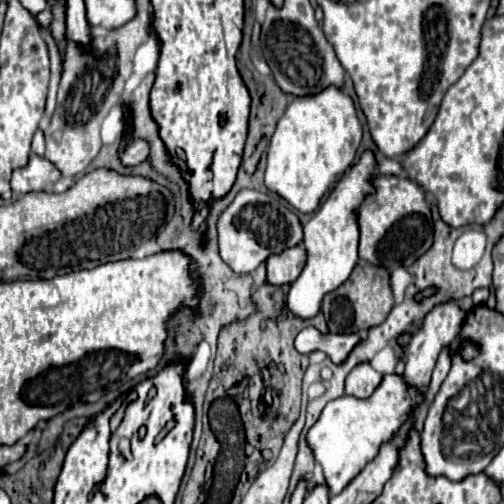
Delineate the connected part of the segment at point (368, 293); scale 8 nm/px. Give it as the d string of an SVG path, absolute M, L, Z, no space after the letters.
M358 262L352 270L348 282L332 290L332 294L324 296L322 302L322 314L326 318L326 324L330 332L334 334L352 334L352 332L364 332L388 316L388 312L394 306L394 294L390 286L390 272L382 266L372 266L368 262Z

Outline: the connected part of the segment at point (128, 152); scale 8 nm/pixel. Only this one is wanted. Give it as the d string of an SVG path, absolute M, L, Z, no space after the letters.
M136 138L136 140L132 140L132 142L126 146L126 150L122 152L120 158L122 158L122 164L124 164L124 166L136 166L136 164L140 164L142 160L148 158L148 152L150 152L148 140Z

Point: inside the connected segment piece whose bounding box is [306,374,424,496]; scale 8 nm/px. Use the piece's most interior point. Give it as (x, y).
(347, 436)

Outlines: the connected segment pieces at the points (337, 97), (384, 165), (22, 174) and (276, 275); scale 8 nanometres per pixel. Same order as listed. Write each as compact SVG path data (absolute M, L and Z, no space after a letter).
M328 86L318 94L310 96L296 96L282 118L276 124L276 132L270 140L268 148L268 164L266 164L266 186L268 190L280 194L286 202L290 202L300 212L314 212L320 204L320 198L326 194L326 190L342 176L342 172L354 162L356 150L362 142L362 126L356 116L354 100L338 86Z
M384 159L378 162L378 170L382 175L398 175L403 172L401 162Z
M30 154L30 160L24 168L14 170L10 178L10 186L14 196L38 190L50 190L60 180L60 172L42 156Z
M294 246L294 248L288 248L280 254L272 254L266 264L268 264L268 282L270 284L290 284L294 282L302 268L304 268L304 262L306 262L308 254L304 254L304 246Z

